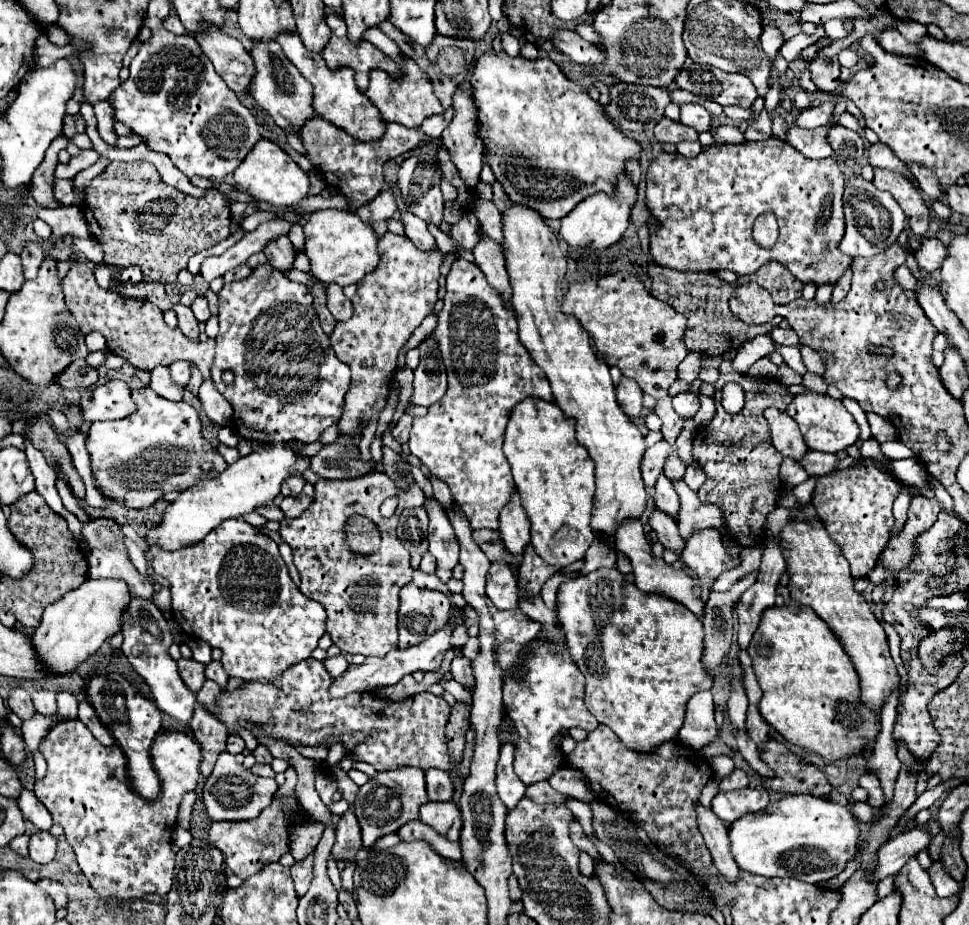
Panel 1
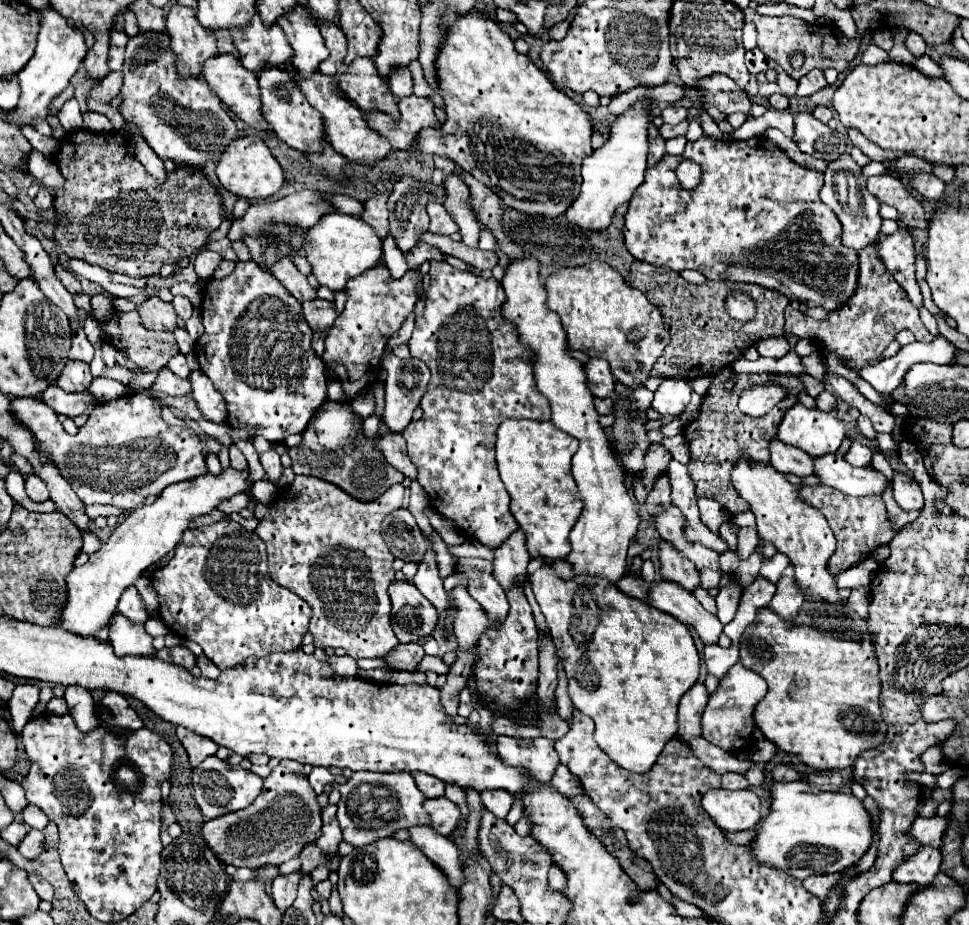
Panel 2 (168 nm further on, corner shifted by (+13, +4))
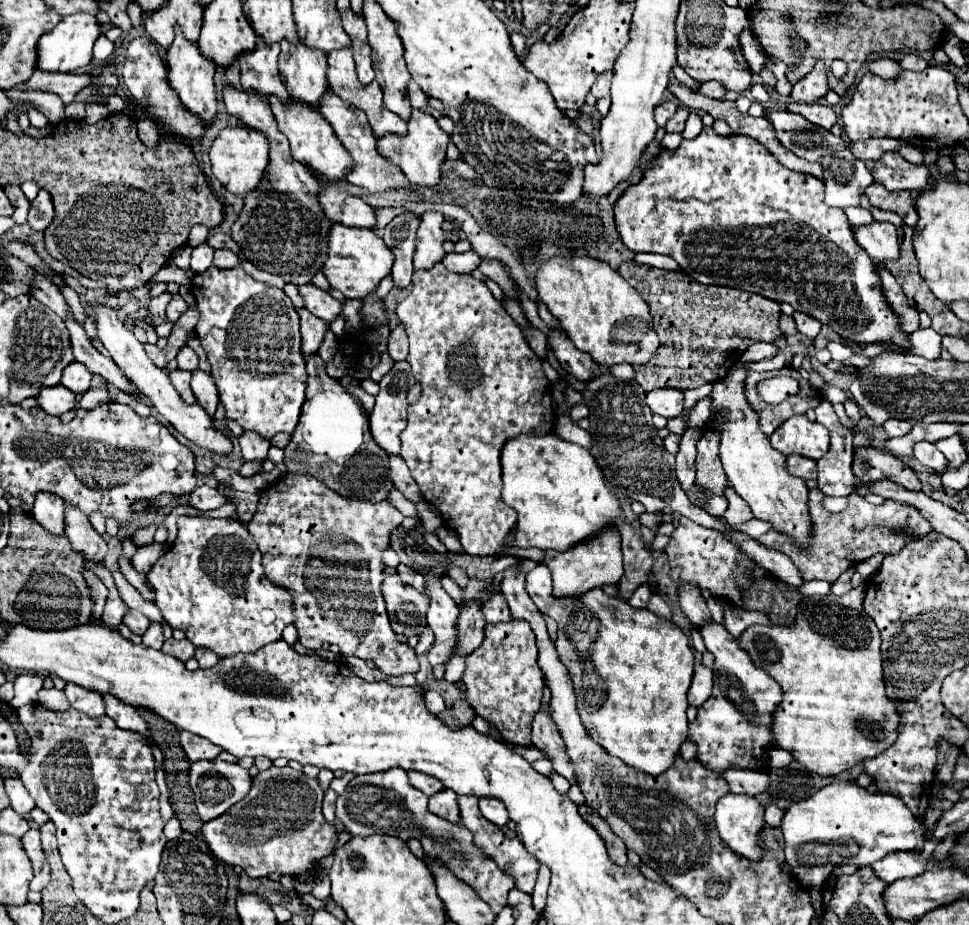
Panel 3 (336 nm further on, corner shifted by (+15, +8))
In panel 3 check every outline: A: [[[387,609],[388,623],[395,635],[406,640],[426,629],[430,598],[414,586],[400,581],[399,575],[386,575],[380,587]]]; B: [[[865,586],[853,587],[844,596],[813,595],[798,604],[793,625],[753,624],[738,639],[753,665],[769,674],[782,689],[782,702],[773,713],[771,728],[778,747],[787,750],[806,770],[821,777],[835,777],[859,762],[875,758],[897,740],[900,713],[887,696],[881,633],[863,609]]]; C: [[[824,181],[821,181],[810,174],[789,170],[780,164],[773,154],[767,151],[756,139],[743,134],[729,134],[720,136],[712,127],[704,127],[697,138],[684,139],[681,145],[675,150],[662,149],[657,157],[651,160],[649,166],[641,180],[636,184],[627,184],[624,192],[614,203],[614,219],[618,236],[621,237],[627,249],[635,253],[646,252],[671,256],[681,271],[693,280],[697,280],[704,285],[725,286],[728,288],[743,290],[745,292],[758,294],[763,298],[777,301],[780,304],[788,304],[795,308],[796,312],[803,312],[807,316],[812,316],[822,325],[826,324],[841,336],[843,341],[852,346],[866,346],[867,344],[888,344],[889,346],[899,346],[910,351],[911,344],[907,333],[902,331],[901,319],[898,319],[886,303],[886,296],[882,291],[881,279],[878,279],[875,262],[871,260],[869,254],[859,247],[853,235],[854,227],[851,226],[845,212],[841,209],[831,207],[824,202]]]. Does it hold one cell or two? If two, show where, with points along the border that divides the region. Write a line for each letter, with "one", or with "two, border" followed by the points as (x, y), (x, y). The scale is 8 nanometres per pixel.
A: one
B: one
C: one

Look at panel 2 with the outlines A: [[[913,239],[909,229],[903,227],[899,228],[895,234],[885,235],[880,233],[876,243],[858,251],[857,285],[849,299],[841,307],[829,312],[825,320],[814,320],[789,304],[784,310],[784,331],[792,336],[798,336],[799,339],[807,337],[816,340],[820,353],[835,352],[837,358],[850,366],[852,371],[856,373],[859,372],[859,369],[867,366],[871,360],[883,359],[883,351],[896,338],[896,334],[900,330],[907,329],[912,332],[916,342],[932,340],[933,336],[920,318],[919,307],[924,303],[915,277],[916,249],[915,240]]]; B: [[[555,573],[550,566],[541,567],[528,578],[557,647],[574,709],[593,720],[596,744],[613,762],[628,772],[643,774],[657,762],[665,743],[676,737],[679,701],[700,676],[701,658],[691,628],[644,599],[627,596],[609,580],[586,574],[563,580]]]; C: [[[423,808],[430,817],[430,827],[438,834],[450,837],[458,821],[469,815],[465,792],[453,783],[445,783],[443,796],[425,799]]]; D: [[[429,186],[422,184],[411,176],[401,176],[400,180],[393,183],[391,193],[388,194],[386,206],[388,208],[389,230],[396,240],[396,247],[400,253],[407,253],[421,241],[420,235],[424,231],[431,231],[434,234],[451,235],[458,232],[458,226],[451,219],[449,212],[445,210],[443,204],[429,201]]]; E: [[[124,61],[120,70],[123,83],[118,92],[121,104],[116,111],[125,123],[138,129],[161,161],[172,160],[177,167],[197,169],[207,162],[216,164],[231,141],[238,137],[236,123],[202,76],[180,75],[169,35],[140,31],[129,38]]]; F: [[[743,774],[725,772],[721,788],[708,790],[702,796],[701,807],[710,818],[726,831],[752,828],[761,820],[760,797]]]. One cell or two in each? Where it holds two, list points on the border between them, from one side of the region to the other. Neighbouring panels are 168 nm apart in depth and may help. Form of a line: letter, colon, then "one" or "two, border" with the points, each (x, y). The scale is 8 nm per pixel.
A: two, border (876, 243), (878, 256), (884, 266), (899, 284), (908, 299), (918, 309)
B: one
C: two, border (443, 796), (450, 799), (458, 807), (460, 813), (458, 817), (460, 819)
D: two, border (429, 202), (425, 207), (429, 219), (428, 229)
E: one
F: two, border (721, 788), (735, 789), (749, 788)

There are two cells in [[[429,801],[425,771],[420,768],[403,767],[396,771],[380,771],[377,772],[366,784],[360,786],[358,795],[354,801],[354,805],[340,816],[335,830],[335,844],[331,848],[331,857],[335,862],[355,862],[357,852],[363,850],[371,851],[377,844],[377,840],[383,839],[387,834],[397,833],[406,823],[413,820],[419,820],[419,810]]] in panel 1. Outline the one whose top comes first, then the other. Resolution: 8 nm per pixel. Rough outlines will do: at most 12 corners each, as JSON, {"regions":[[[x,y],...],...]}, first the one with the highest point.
{"regions":[[[425,771],[377,772],[353,813],[361,848],[419,820]],[[353,807],[340,816],[331,857],[355,862],[361,830]]]}

